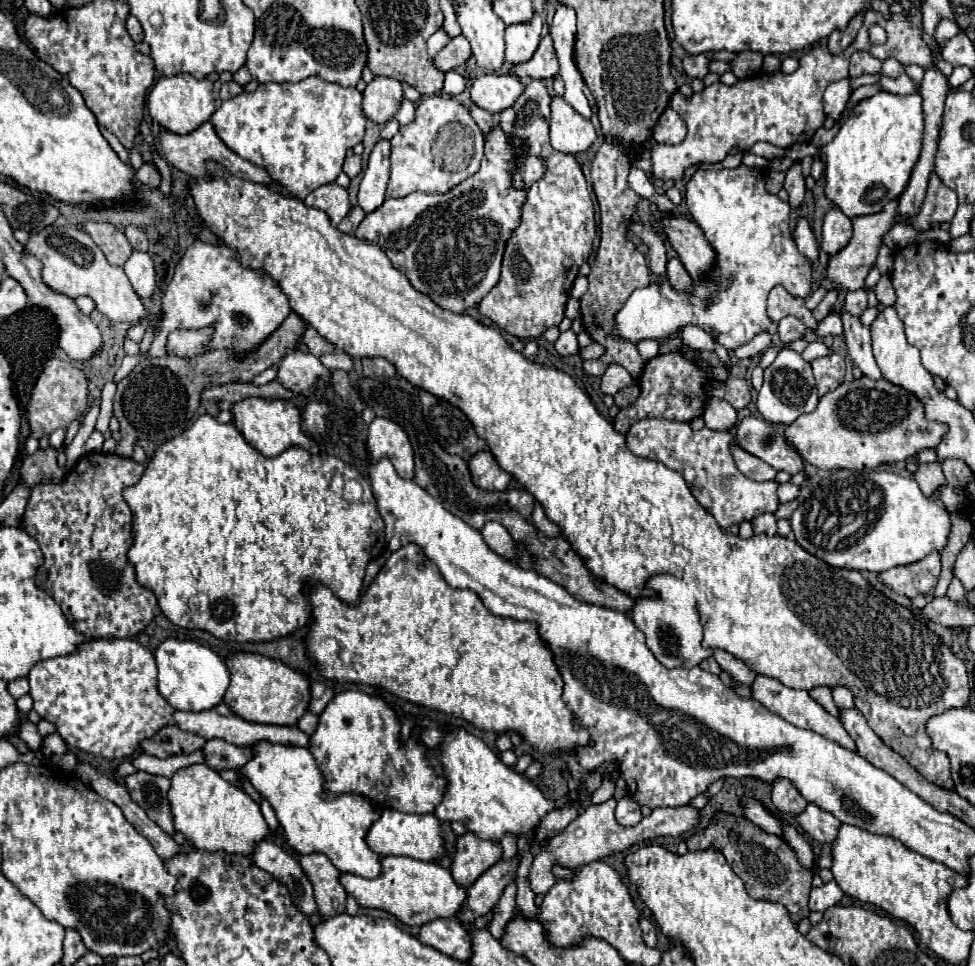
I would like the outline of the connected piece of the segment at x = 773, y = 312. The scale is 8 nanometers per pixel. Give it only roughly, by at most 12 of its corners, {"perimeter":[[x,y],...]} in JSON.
{"perimeter":[[782,285],[768,295],[768,317],[778,323],[796,315],[806,327],[820,321],[804,307],[804,299],[792,297]]}

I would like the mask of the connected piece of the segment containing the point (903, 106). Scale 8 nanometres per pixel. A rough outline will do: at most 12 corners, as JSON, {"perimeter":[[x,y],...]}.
{"perimeter":[[922,99],[856,103],[826,155],[826,197],[848,217],[904,193]]}

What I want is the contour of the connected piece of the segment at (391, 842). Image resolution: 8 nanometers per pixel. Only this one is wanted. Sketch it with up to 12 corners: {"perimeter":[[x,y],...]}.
{"perimeter":[[384,809],[366,843],[378,855],[446,857],[440,819]]}

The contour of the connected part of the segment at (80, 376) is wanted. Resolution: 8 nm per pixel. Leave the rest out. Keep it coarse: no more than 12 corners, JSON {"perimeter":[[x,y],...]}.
{"perimeter":[[50,359],[28,405],[40,439],[84,413],[88,381],[68,361]]}

